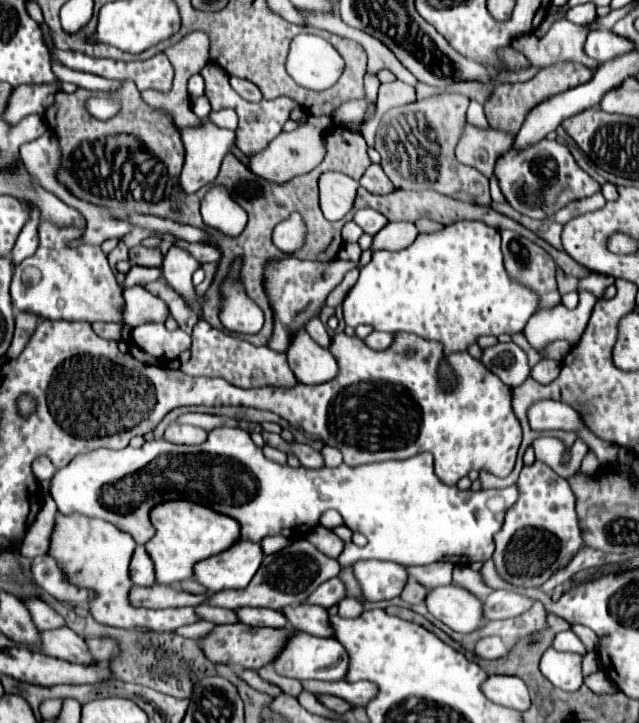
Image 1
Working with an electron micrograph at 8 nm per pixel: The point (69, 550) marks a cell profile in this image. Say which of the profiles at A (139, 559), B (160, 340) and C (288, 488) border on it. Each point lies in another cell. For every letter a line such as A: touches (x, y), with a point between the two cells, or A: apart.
A: touches (128, 566)
B: apart
C: touches (101, 519)

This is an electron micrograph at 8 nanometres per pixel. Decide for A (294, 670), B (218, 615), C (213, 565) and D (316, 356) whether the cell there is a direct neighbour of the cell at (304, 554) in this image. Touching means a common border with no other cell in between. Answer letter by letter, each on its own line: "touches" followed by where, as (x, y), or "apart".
A: apart
B: touches (220, 607)
C: touches (246, 585)
D: apart

